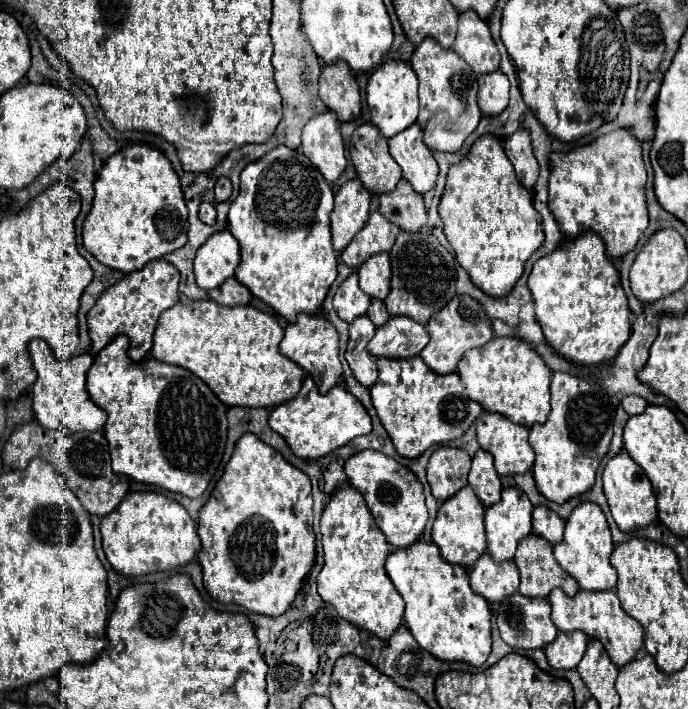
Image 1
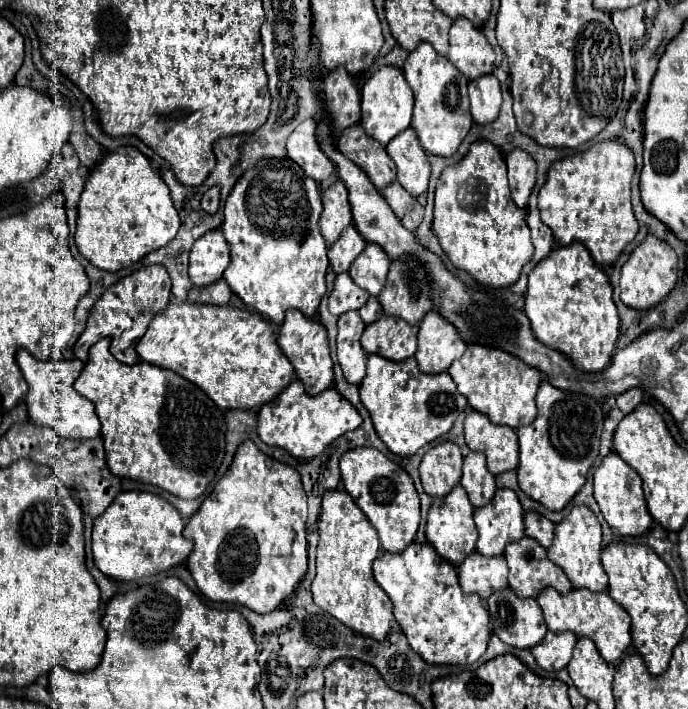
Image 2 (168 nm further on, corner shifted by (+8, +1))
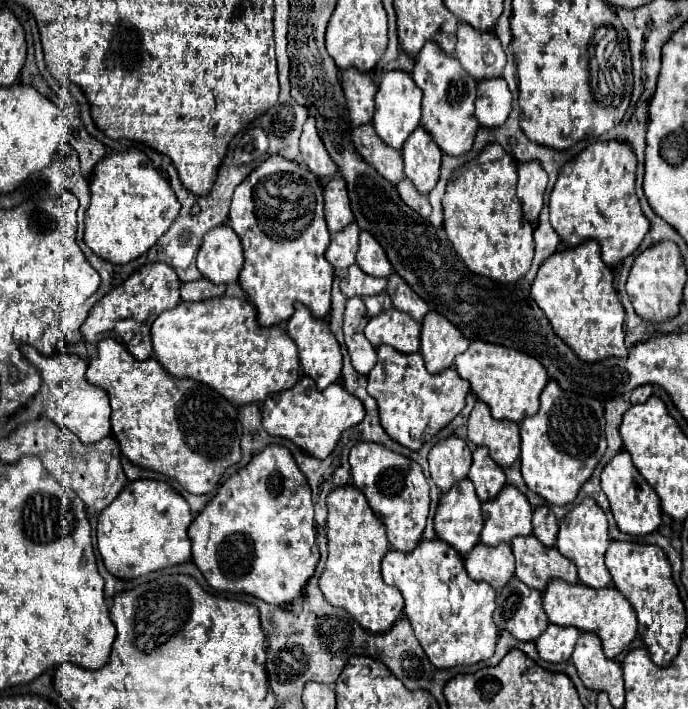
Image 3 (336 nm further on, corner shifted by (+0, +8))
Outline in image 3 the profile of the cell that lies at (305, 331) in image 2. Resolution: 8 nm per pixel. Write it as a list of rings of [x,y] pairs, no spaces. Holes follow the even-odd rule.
[[[295,304],[295,314],[287,322],[287,332],[299,348],[301,368],[307,376],[311,376],[319,390],[327,388],[329,384],[341,378],[341,346],[329,330],[329,324],[321,318],[315,318],[303,304]]]

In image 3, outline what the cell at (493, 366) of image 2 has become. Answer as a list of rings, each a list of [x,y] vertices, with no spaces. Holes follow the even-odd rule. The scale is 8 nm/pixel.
[[[473,340],[469,348],[455,358],[455,368],[461,378],[469,380],[473,394],[491,408],[493,418],[517,424],[539,410],[539,394],[549,382],[543,364],[533,356],[483,340]]]

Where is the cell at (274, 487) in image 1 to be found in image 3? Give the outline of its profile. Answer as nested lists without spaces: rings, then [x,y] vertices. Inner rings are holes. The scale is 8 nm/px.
[[[273,444],[255,454],[253,460],[233,474],[217,490],[213,500],[195,516],[189,526],[189,538],[193,542],[193,560],[215,590],[251,594],[267,604],[279,606],[301,596],[319,562],[319,548],[315,540],[311,490],[291,452]]]

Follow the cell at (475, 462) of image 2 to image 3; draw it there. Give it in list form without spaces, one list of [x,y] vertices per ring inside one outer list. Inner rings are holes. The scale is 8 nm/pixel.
[[[485,446],[475,448],[473,452],[473,464],[469,470],[469,480],[475,486],[475,492],[481,502],[487,502],[499,494],[499,490],[505,486],[505,474],[499,464],[493,462],[489,456],[489,450]]]

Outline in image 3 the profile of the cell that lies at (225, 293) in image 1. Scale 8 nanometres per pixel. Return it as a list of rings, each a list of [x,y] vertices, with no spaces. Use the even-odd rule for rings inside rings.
[[[207,278],[185,282],[185,284],[181,284],[181,300],[185,300],[185,302],[199,302],[199,300],[223,296],[225,288],[227,288],[225,284],[213,284]]]

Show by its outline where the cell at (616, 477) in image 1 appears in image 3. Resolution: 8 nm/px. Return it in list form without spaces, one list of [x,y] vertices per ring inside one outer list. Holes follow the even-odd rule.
[[[619,452],[601,472],[601,488],[609,498],[611,504],[611,512],[615,516],[617,528],[625,534],[633,534],[633,536],[645,536],[651,534],[659,522],[661,522],[661,504],[659,504],[659,496],[655,494],[655,490],[643,480],[643,476],[639,476],[637,468],[633,466],[631,454],[629,452]]]

